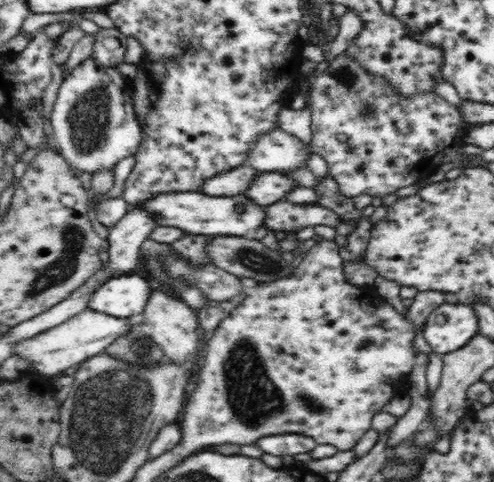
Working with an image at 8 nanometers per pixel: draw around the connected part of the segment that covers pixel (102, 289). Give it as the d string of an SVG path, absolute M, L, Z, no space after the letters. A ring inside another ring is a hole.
M135 273L108 279L90 296L87 308L119 319L140 318L150 296L150 284Z

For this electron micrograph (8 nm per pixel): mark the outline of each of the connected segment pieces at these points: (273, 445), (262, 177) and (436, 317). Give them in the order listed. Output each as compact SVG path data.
M286 433L260 438L255 445L266 454L281 457L310 453L316 448L317 442L312 437Z
M260 172L254 176L244 196L264 208L285 201L286 192L296 188L296 181L286 173Z
M444 302L428 314L422 332L434 353L454 352L478 334L476 311L468 304Z

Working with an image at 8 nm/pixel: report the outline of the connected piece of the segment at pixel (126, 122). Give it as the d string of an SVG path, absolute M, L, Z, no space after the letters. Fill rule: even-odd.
M88 56L83 64L70 72L63 80L58 92L58 99L51 113L52 130L55 141L60 148L59 153L67 160L71 171L78 176L82 172L98 172L98 170L114 170L120 160L132 156L143 140L143 129L137 119L133 102L134 86L132 80L123 78L116 68L106 68L96 64L93 56Z

